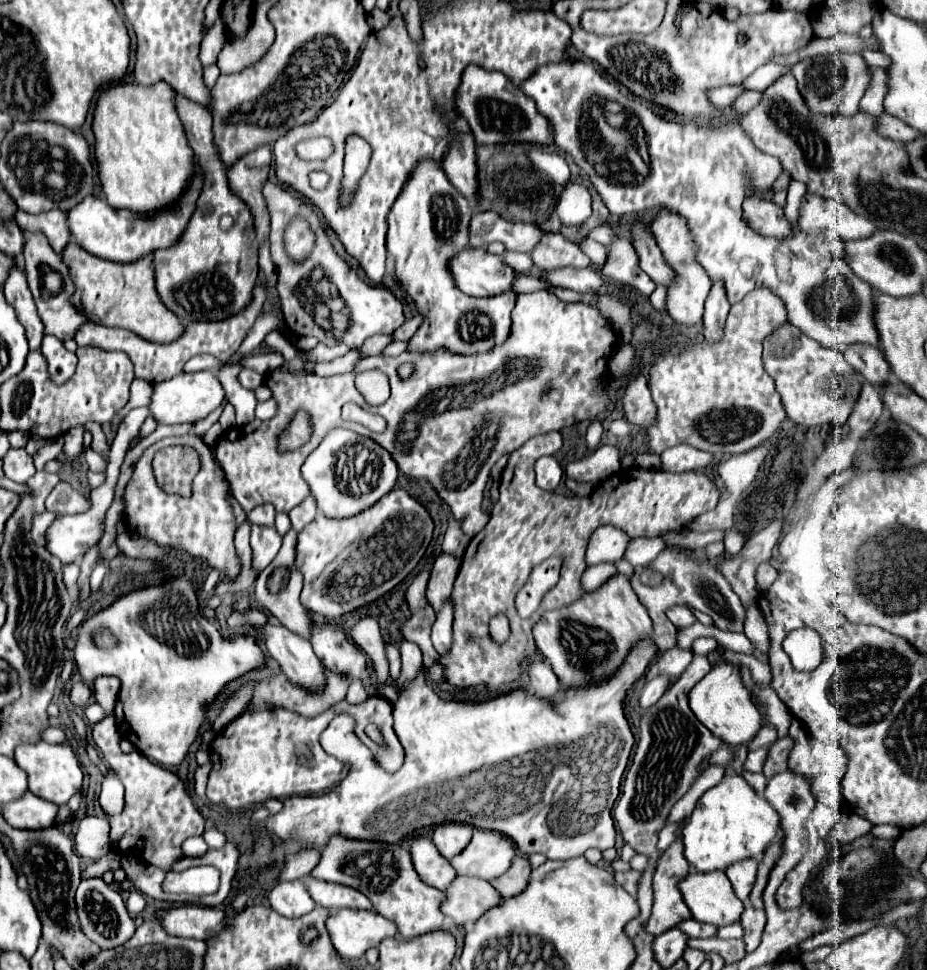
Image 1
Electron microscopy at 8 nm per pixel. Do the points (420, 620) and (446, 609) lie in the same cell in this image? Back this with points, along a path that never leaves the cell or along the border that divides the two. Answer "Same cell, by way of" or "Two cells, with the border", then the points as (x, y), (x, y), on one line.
Two cells, with the border (436, 612), (436, 619), (431, 627), (430, 638), (433, 647), (435, 648), (435, 651), (440, 656)

